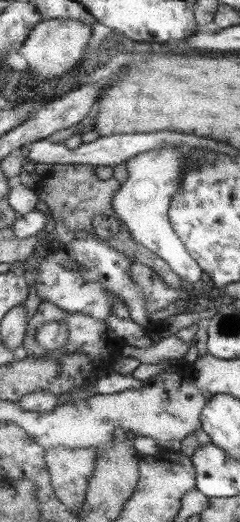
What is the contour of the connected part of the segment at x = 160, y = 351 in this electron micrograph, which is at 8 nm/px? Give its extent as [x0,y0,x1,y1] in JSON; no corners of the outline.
[121,335,192,364]

